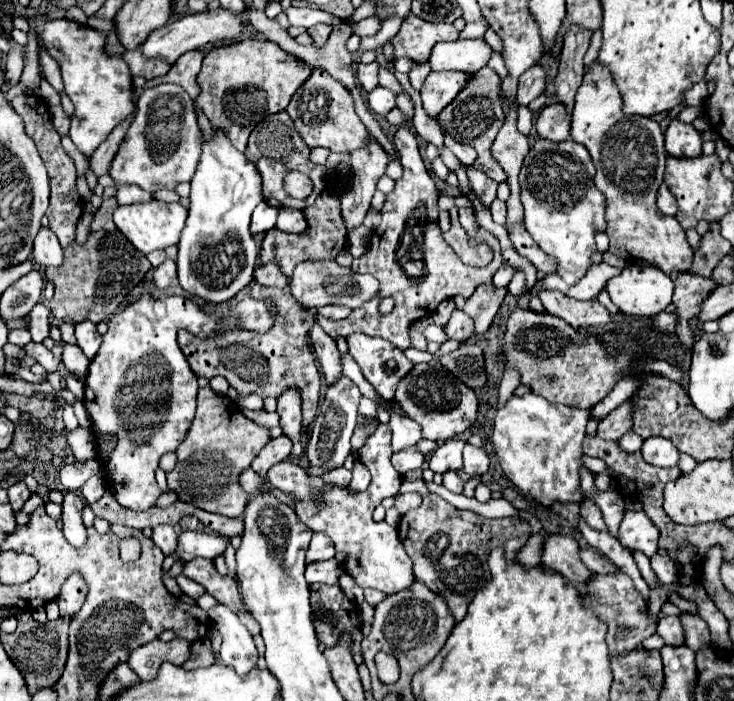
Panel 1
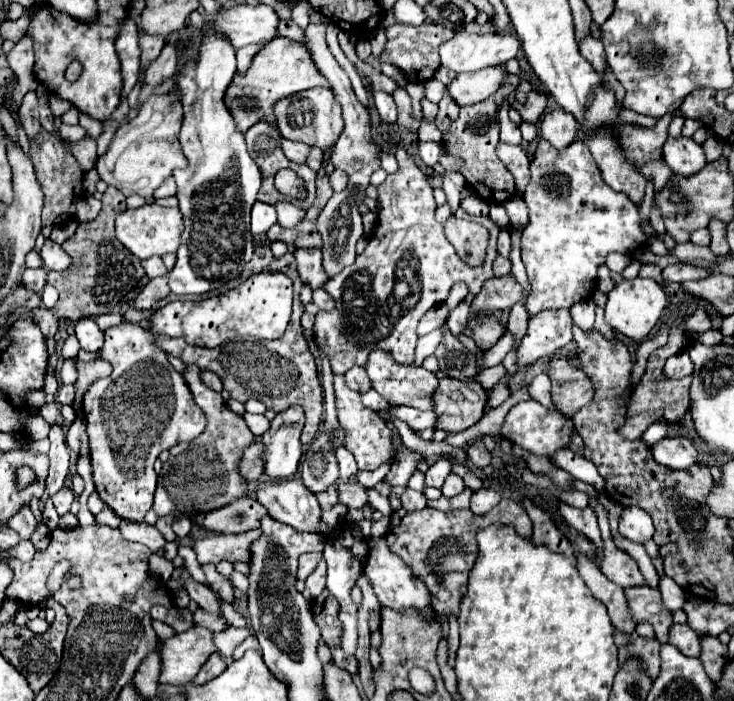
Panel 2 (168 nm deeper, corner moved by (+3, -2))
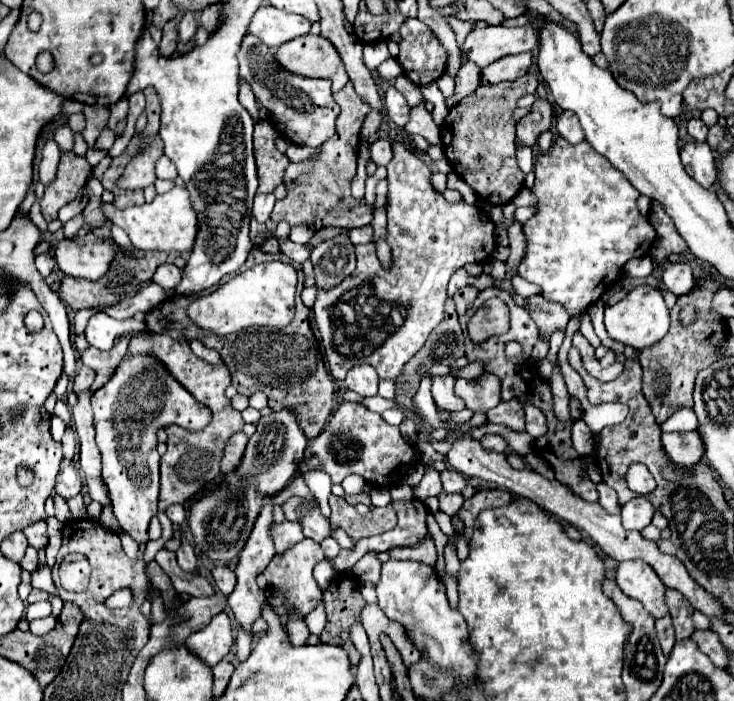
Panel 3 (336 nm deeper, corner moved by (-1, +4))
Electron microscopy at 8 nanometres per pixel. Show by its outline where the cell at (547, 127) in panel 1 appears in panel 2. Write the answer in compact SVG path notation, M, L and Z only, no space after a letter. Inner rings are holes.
M556 108L548 112L540 122L540 136L548 140L554 148L564 150L576 140L576 120L572 114L564 112L562 108Z

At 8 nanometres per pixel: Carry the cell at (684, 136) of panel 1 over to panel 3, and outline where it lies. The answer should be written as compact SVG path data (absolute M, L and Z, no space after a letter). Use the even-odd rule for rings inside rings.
M690 140L680 148L680 158L686 172L704 188L712 188L716 180L716 158L706 142Z

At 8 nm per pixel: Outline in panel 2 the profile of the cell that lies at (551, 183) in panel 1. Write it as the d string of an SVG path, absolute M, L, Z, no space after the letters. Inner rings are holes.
M546 140L538 142L534 160L530 164L532 180L524 192L524 202L530 208L530 220L522 232L522 262L526 266L530 294L526 310L530 316L540 314L542 310L570 310L574 304L592 298L598 280L598 268L606 262L610 252L634 254L638 248L648 242L644 240L642 222L638 216L636 204L622 192L614 192L600 176L600 168L594 162L588 146L582 140L572 142L566 150L558 152Z

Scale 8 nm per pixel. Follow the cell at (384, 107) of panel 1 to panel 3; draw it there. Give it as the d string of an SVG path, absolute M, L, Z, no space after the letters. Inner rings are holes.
M388 86L388 90L384 92L384 104L386 104L386 112L388 112L390 120L398 126L406 126L410 106L406 104L404 96L394 86Z

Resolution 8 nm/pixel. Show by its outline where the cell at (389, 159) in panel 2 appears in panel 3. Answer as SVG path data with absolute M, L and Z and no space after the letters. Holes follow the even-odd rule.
M379 138L370 146L370 152L377 166L387 166L393 157L391 141Z

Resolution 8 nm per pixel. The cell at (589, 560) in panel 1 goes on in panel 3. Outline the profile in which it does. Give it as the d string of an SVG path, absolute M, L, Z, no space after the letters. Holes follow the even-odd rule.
M624 560L616 568L616 584L628 596L642 602L650 616L662 618L668 614L664 604L664 584L644 560Z

